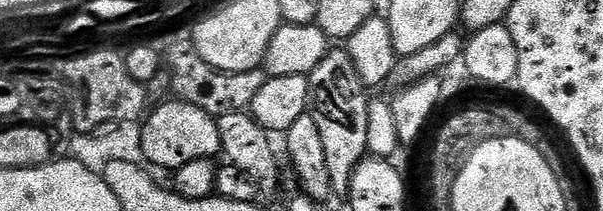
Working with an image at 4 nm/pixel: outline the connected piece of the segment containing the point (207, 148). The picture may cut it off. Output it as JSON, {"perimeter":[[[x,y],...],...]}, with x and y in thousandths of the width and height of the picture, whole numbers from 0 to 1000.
{"perimeter":[[[294,460],[254,512],[240,550],[234,607],[237,744],[249,782],[257,773],[262,791],[294,801],[312,782],[312,763],[355,754],[368,711],[360,559],[325,498],[302,483]]]}

